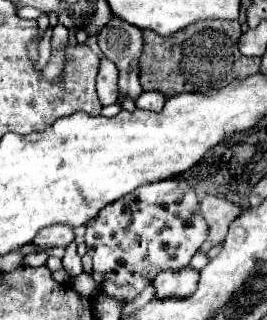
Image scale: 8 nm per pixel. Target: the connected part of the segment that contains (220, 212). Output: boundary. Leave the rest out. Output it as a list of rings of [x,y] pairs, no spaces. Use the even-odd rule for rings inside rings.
[[[205,198],[201,202],[201,216],[205,218],[207,226],[209,226],[209,236],[207,240],[203,242],[203,246],[199,248],[201,252],[207,252],[209,248],[221,244],[225,240],[225,234],[227,234],[227,228],[229,224],[241,214],[241,208],[233,202],[227,202],[227,200],[221,200],[221,198]]]

